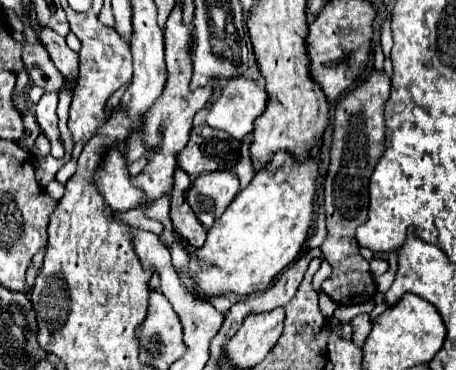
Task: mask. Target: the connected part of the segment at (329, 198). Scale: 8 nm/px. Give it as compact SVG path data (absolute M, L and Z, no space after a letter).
M373 71L363 85L351 91L335 109L335 135L331 147L331 165L325 179L325 215L327 239L321 245L323 257L333 273L323 281L323 293L337 305L359 305L371 301L377 293L375 279L369 271L369 261L359 253L355 229L367 221L369 209L369 179L385 149L385 103L389 99L389 79L385 73Z

